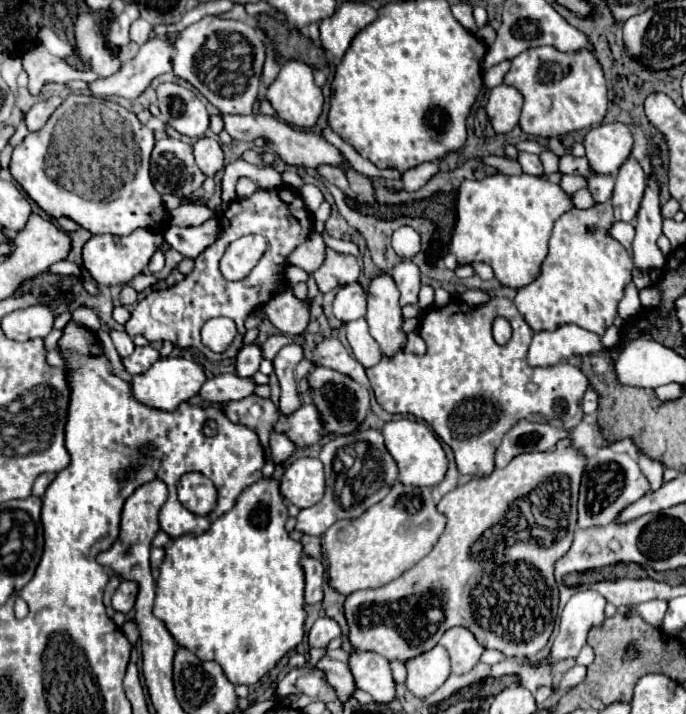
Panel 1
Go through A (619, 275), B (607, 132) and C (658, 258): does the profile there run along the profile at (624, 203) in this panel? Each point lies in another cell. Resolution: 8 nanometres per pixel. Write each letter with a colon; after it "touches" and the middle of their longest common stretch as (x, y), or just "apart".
A: touches (612, 211)
B: touches (621, 165)
C: touches (641, 201)

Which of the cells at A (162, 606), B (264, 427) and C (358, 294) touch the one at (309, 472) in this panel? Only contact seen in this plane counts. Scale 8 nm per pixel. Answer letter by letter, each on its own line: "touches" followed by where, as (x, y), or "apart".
A: touches (281, 492)
B: apart
C: apart

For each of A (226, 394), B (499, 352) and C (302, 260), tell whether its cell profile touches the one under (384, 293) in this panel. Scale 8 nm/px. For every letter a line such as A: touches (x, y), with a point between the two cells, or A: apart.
A: apart
B: touches (392, 355)
C: apart

